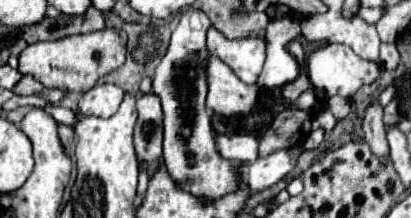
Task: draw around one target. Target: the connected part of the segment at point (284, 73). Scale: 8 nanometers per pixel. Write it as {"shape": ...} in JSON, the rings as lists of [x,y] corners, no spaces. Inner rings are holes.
{"shape":[[[291,17],[273,19],[267,27],[267,61],[259,75],[257,87],[261,89],[277,89],[291,83],[299,75],[299,65],[295,57],[287,51],[289,41],[301,35],[299,21]]]}

